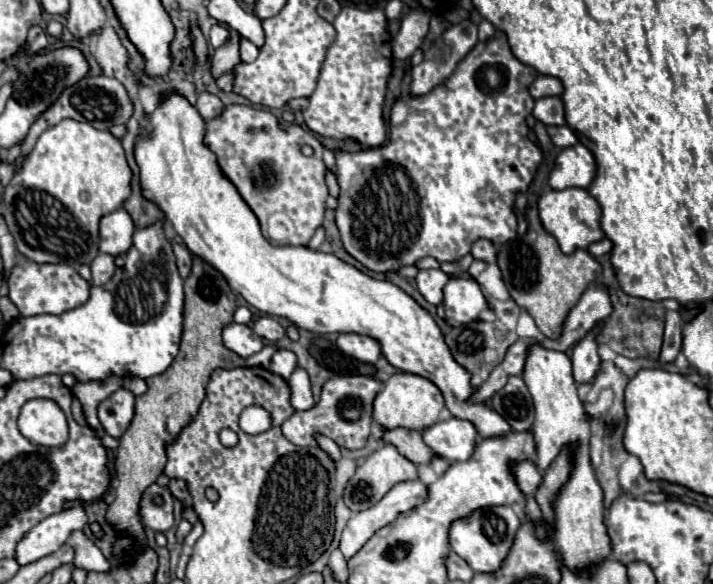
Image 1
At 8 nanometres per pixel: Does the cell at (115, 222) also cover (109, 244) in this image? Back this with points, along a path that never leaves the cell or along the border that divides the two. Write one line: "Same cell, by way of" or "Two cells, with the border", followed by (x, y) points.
Same cell, by way of (117, 244)

